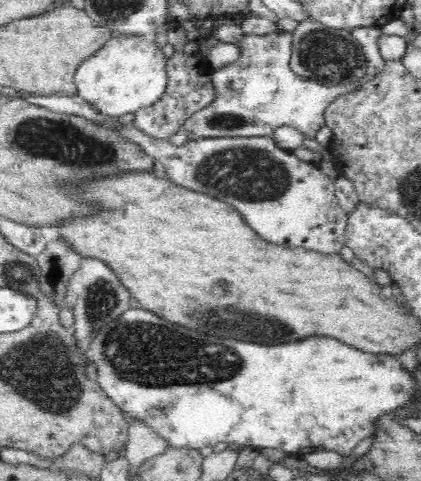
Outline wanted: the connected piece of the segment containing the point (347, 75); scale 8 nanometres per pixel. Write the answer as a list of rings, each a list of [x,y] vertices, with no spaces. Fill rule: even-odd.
[[[307,20],[299,22],[297,29],[291,33],[292,58],[291,69],[302,78],[307,78],[321,85],[351,85],[366,76],[368,65],[365,53],[357,39],[345,29],[326,27],[321,22]]]

